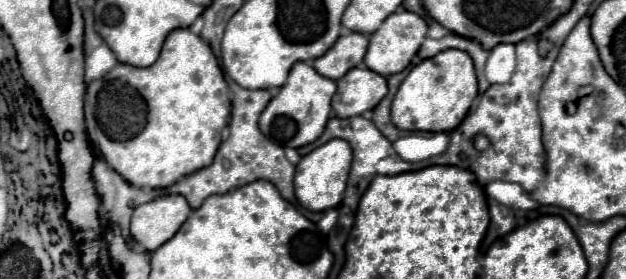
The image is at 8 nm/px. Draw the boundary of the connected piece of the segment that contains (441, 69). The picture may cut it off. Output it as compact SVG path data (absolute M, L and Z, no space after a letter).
M446 49L418 63L402 81L392 101L392 123L404 131L454 131L478 95L472 57L460 49Z

